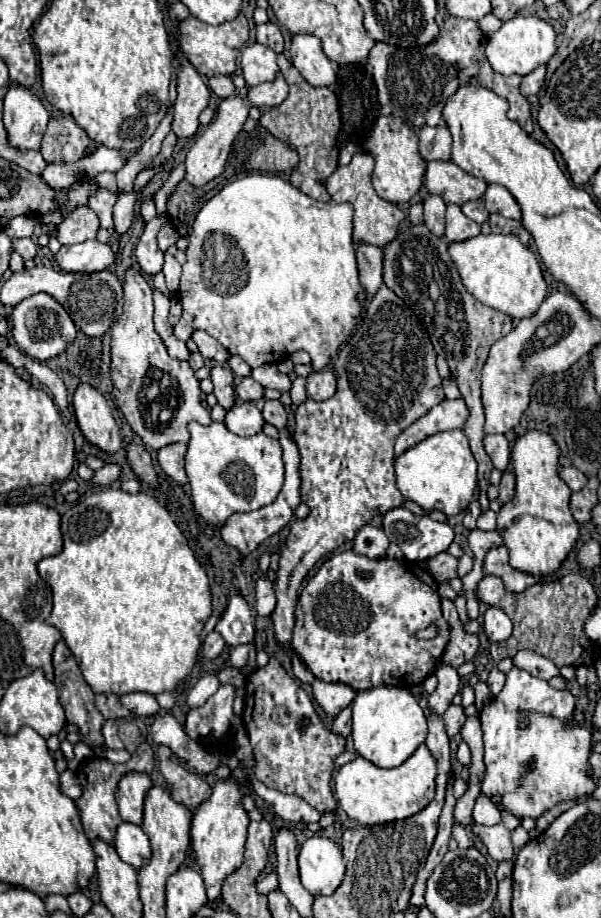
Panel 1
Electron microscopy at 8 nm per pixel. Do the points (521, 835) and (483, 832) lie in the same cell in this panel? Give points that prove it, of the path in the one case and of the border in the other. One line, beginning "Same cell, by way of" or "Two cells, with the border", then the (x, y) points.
Two cells, with the border (512, 860), (514, 856), (514, 848), (511, 834), (512, 831), (515, 828), (517, 828), (517, 826), (520, 825)

